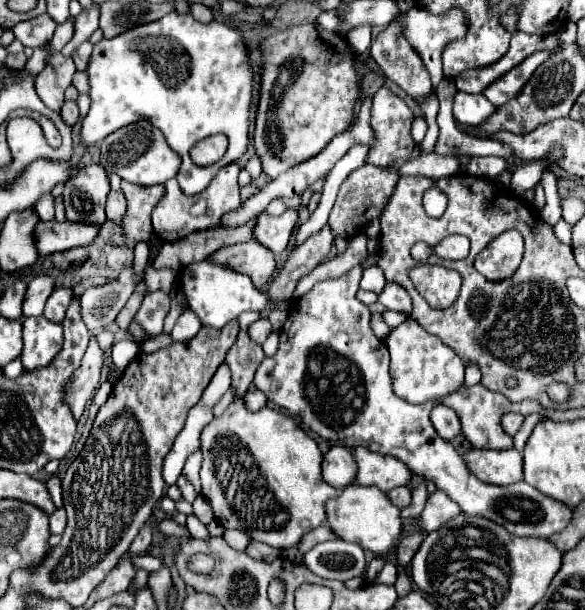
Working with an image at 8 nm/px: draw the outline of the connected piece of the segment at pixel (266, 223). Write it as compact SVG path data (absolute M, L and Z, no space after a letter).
M286 210L282 216L276 216L276 218L262 212L256 218L254 228L252 228L254 240L258 240L262 246L270 248L274 254L280 254L290 240L296 220L298 220L296 210Z

